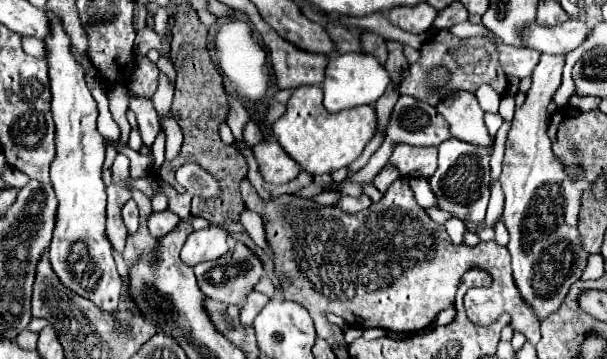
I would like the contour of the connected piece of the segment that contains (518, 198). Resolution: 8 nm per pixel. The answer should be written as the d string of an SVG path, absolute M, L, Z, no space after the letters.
M540 55L540 63L536 65L532 73L532 87L526 93L526 101L522 107L516 107L512 127L508 131L506 139L506 153L504 153L504 171L500 175L502 191L504 191L504 213L502 221L510 233L508 251L512 253L512 271L516 285L526 299L528 305L534 307L536 315L540 319L548 317L552 311L556 311L564 297L568 295L570 287L582 277L586 263L588 263L588 251L582 249L580 235L578 235L578 211L580 211L580 199L582 193L588 189L588 181L584 179L582 171L578 175L568 175L566 167L558 157L552 153L552 141L546 135L546 127L550 121L548 115L548 103L552 101L552 95L560 87L562 81L562 67L564 67L564 55Z

